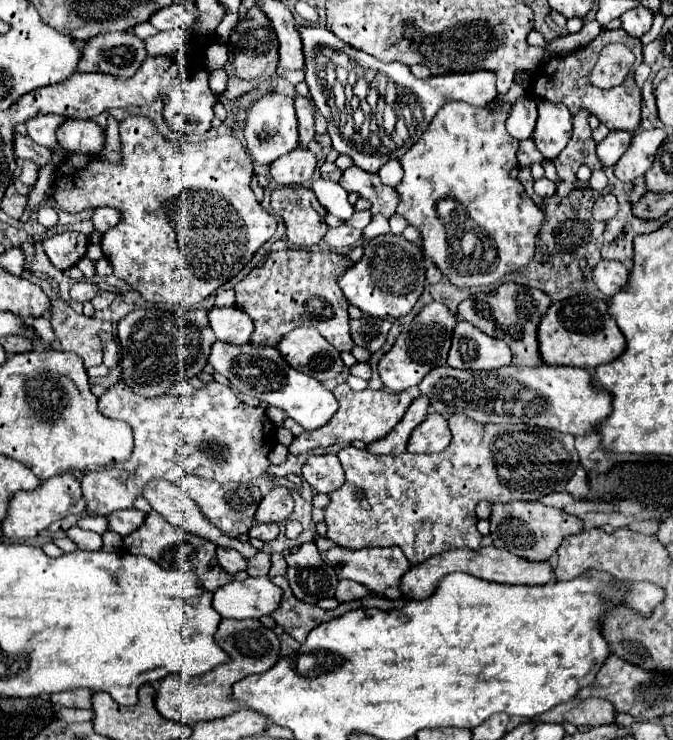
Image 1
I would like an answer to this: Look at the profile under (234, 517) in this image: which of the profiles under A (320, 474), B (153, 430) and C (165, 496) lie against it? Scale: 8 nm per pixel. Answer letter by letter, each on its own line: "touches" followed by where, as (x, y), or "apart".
A: apart
B: touches (212, 480)
C: touches (203, 512)

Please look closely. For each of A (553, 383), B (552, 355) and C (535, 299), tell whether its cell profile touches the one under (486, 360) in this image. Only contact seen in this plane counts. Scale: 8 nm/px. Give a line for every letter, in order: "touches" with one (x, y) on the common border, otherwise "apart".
A: touches (477, 369)
B: apart
C: touches (490, 336)

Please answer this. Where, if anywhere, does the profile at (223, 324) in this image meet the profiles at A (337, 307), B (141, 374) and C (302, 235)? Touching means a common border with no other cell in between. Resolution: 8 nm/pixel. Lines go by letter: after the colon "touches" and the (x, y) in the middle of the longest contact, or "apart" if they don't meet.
A: touches (250, 318)
B: touches (210, 326)
C: apart

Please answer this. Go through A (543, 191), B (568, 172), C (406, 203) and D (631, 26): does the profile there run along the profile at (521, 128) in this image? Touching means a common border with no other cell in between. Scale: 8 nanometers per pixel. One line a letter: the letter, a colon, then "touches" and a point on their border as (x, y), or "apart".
A: apart
B: apart
C: touches (505, 125)
D: apart

